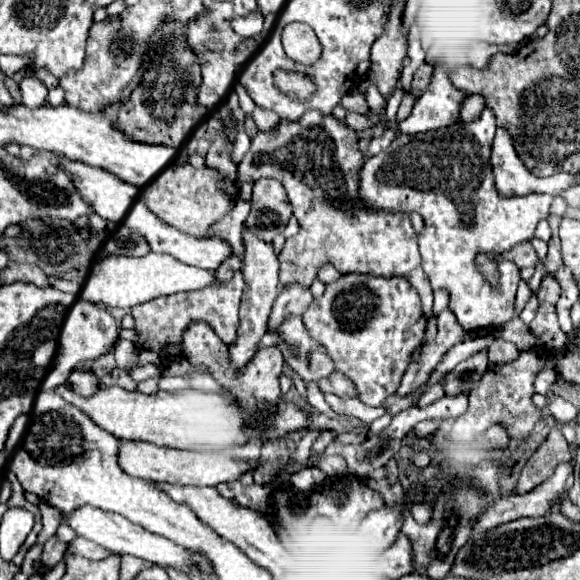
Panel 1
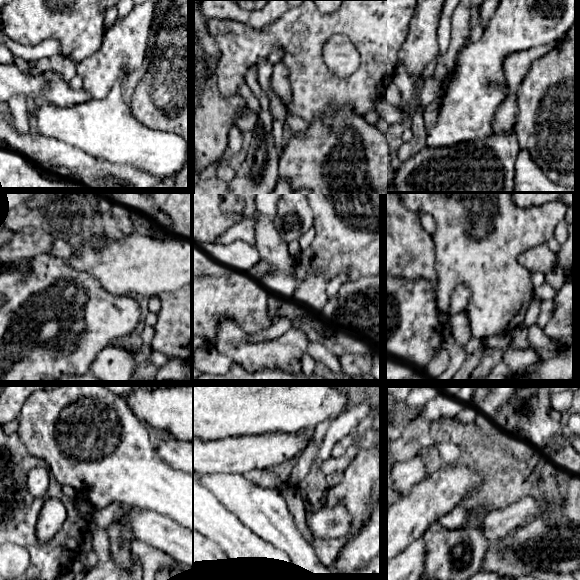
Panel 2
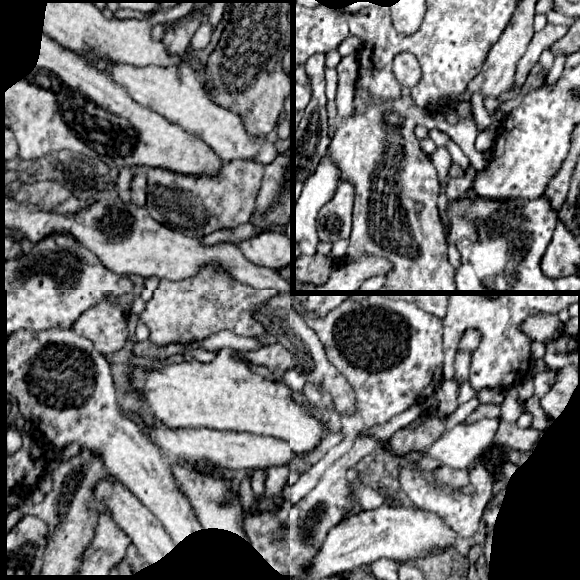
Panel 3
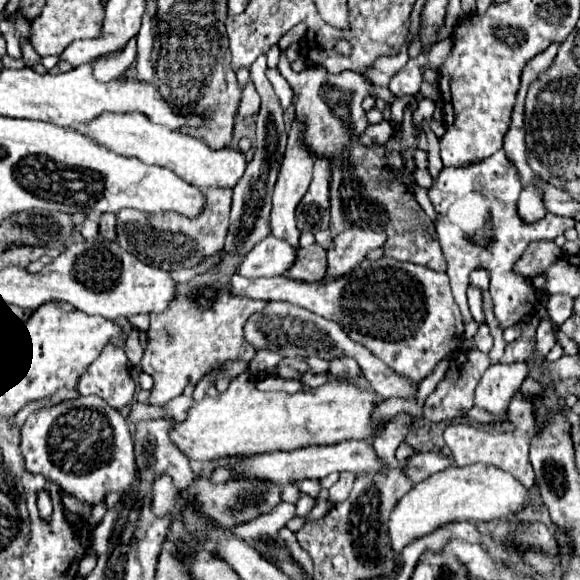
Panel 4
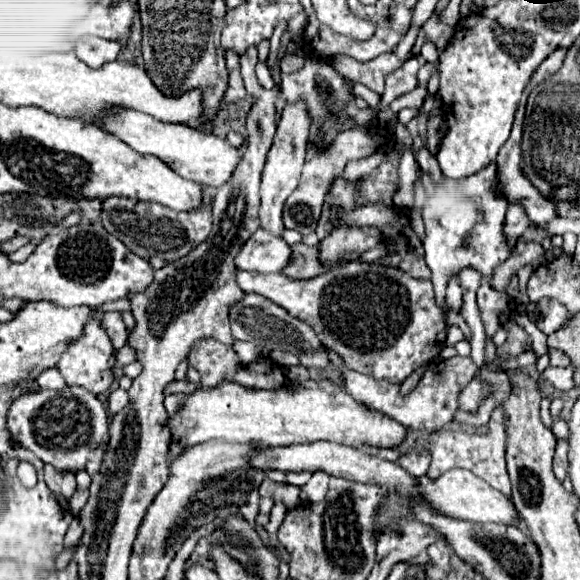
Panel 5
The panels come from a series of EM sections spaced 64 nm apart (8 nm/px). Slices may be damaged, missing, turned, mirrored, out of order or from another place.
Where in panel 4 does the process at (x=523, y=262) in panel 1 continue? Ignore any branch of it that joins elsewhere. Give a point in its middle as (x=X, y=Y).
(x=539, y=257)

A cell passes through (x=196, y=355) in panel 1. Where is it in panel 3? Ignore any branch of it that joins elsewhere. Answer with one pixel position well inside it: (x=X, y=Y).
(x=277, y=359)

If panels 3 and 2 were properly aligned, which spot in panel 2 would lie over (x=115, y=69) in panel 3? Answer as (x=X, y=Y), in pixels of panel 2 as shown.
(x=48, y=120)

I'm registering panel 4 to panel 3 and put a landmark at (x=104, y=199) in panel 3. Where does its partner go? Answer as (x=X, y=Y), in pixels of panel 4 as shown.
(x=82, y=247)

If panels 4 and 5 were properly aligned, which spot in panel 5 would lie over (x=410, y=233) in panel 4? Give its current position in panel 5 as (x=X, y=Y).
(x=398, y=241)

